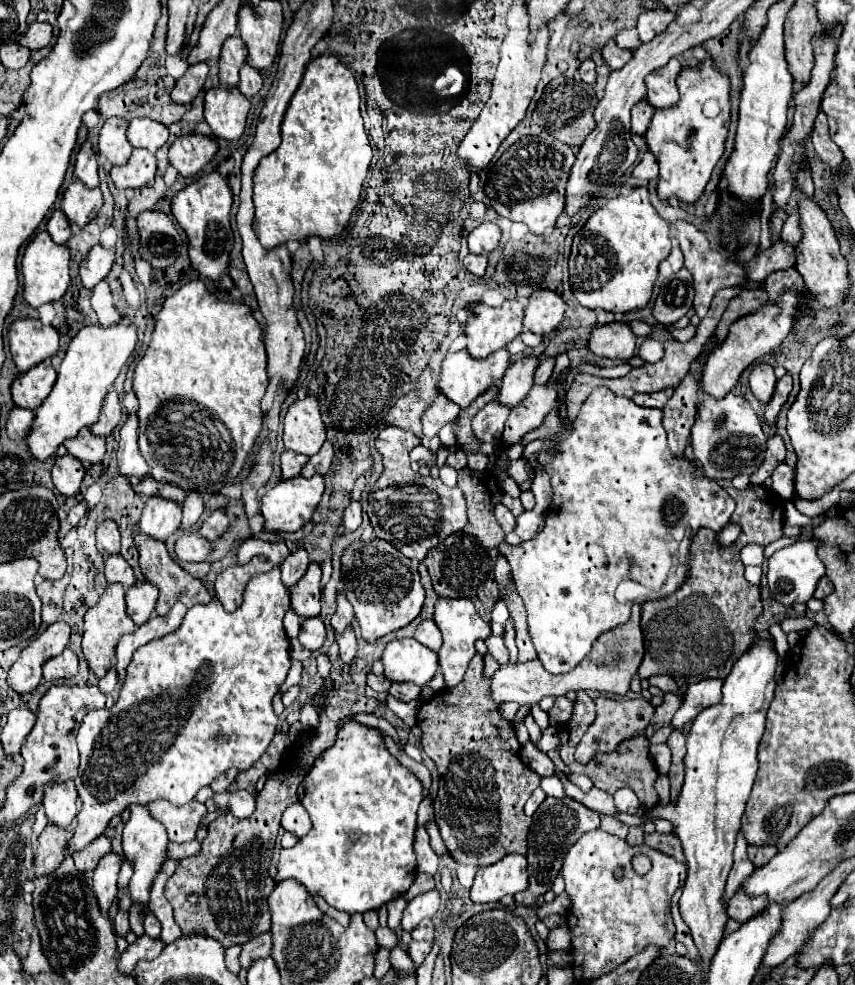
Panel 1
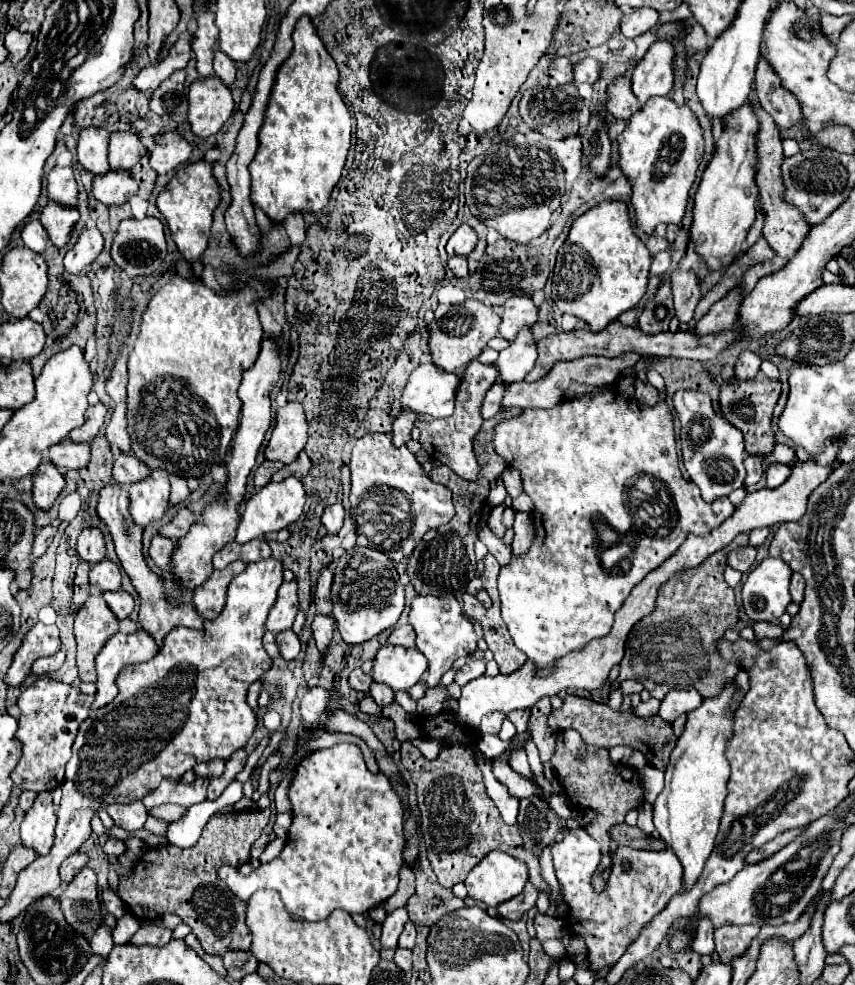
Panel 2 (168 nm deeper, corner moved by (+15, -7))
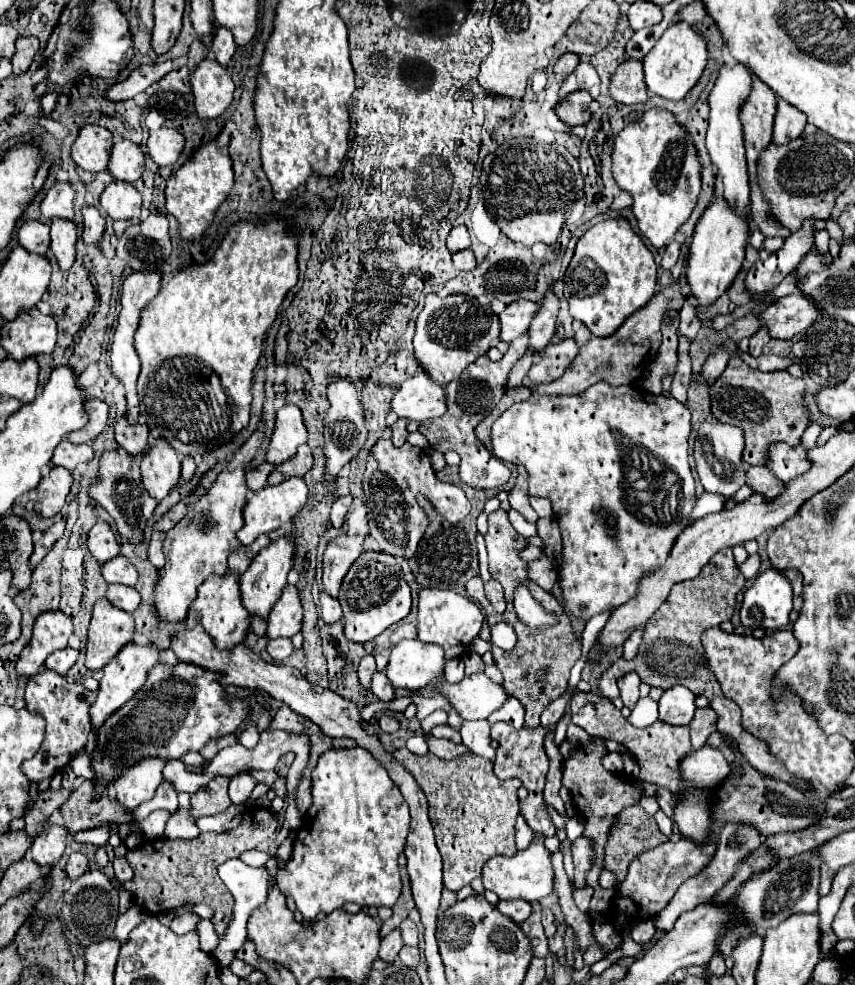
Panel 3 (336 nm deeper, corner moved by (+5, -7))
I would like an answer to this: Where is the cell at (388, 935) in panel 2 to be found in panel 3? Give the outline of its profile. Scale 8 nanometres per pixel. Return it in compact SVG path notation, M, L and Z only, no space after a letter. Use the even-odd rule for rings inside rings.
M392 930L386 938L382 938L378 958L384 960L384 962L394 962L394 958L398 956L398 952L400 952L402 946L404 946L404 944L402 944L402 938L400 938L398 930Z

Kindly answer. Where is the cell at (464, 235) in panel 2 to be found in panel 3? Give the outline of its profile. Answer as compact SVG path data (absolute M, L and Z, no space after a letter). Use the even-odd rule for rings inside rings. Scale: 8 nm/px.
M456 226L450 230L450 234L446 236L446 248L450 252L458 252L458 250L464 250L470 246L470 236L468 236L468 230L466 226Z

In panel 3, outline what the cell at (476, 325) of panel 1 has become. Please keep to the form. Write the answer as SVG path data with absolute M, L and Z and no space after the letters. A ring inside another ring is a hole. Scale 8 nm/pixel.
M428 294L424 308L416 318L414 358L434 382L446 386L458 378L468 364L488 352L492 340L498 338L498 330L498 316L490 310L490 306L482 306L476 298L466 294L450 294L446 298Z

